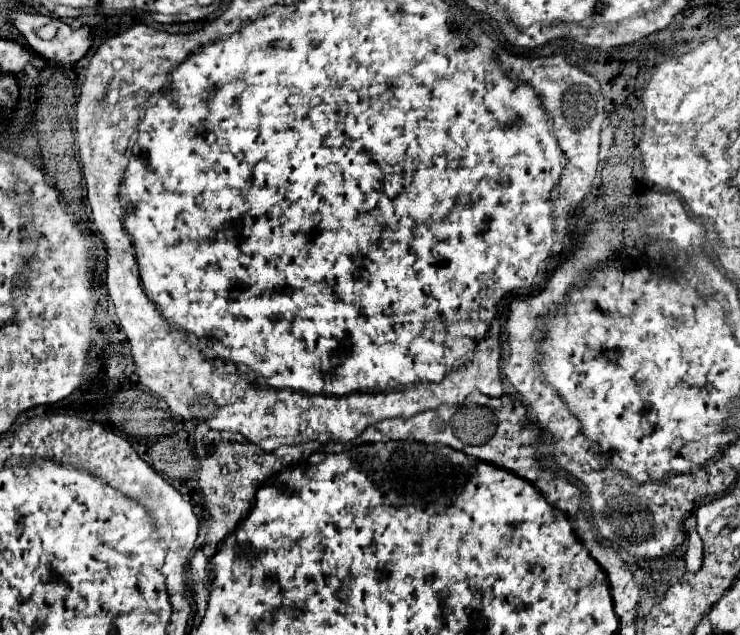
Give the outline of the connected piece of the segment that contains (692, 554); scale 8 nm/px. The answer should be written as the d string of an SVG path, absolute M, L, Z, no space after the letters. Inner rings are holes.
M694 515L684 521L684 531L688 537L688 549L686 549L686 557L684 557L686 569L690 573L696 573L702 567L702 541L696 531L696 517Z

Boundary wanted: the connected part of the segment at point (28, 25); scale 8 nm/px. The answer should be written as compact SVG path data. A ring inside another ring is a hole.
M16 13L14 23L26 37L26 43L54 63L76 63L92 45L92 29L88 25L74 29L60 19L28 13ZM52 23L56 23L56 29L50 29Z

